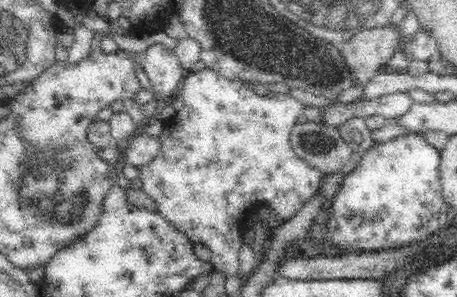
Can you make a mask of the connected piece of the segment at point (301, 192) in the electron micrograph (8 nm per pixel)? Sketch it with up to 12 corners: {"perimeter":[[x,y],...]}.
{"perimeter":[[189,71],[149,163],[156,211],[239,271],[241,227],[288,220],[326,173],[305,105]]}

